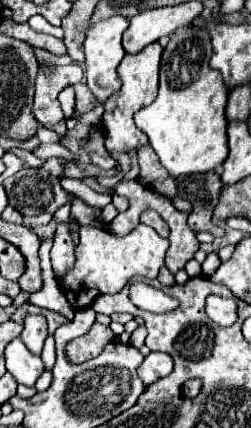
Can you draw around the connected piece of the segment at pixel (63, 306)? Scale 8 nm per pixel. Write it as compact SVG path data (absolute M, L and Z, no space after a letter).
M53 238L46 239L41 245L41 267L43 267L43 289L29 295L29 303L31 305L37 305L37 307L43 307L43 309L49 309L49 311L55 311L55 313L61 313L63 317L67 317L70 321L73 320L75 316L75 310L71 309L69 301L65 299L63 291L59 289L59 283L55 279L55 273L51 269L51 259L49 259L49 251L51 251L51 245L53 243Z

